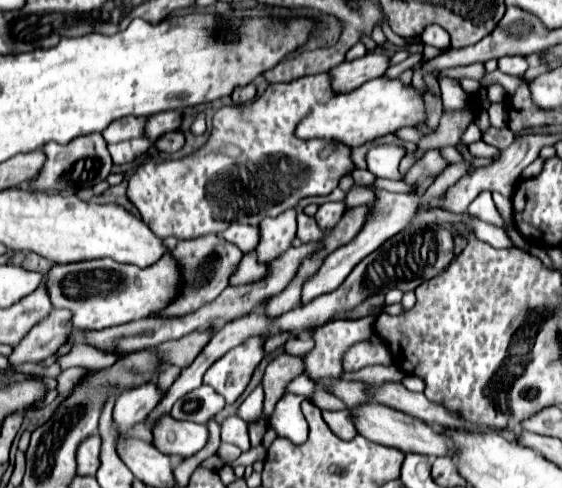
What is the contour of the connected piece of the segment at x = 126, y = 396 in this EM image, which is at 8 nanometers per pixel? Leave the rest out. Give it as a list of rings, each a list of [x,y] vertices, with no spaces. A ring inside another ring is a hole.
[[[145,384],[145,388],[133,388],[133,392],[123,392],[113,408],[113,422],[119,436],[125,438],[135,424],[143,422],[157,406],[161,396],[163,394],[155,388],[155,384]]]

